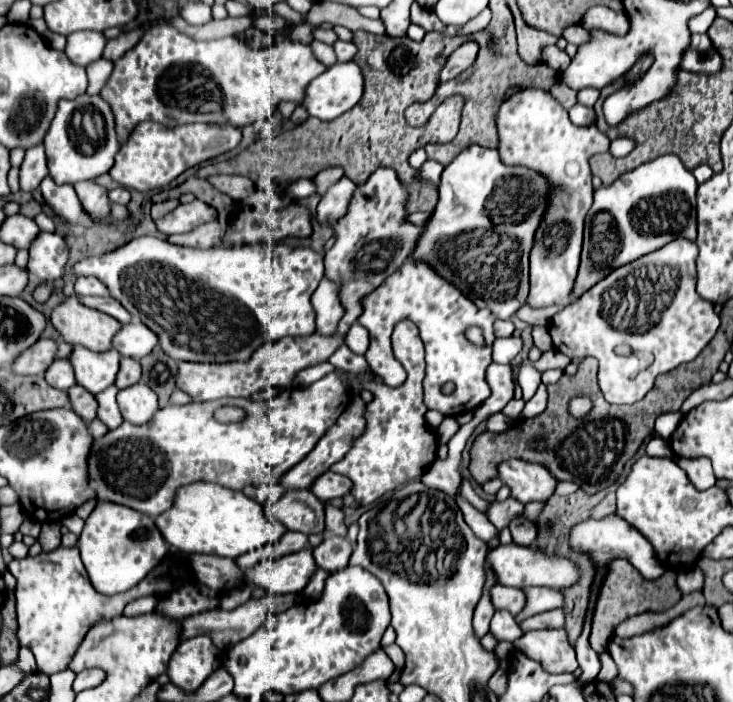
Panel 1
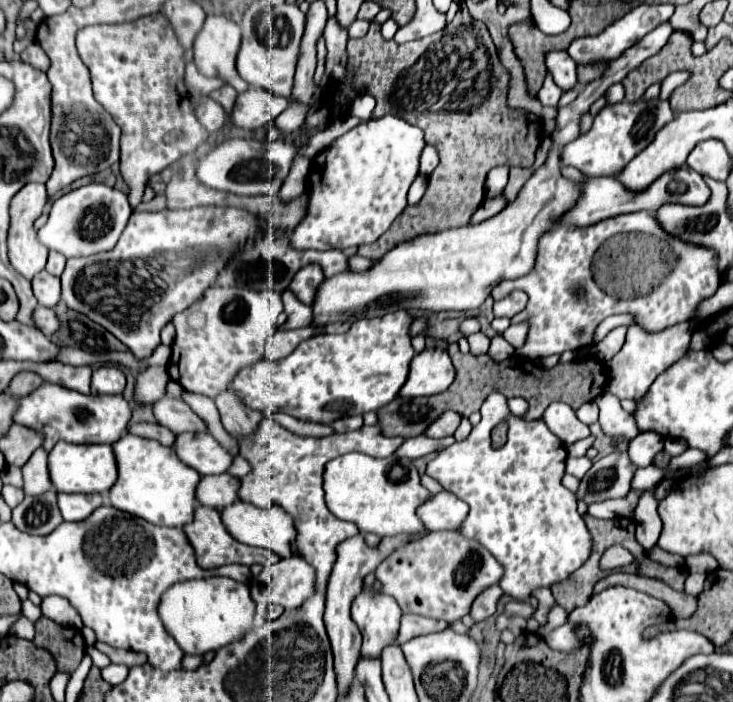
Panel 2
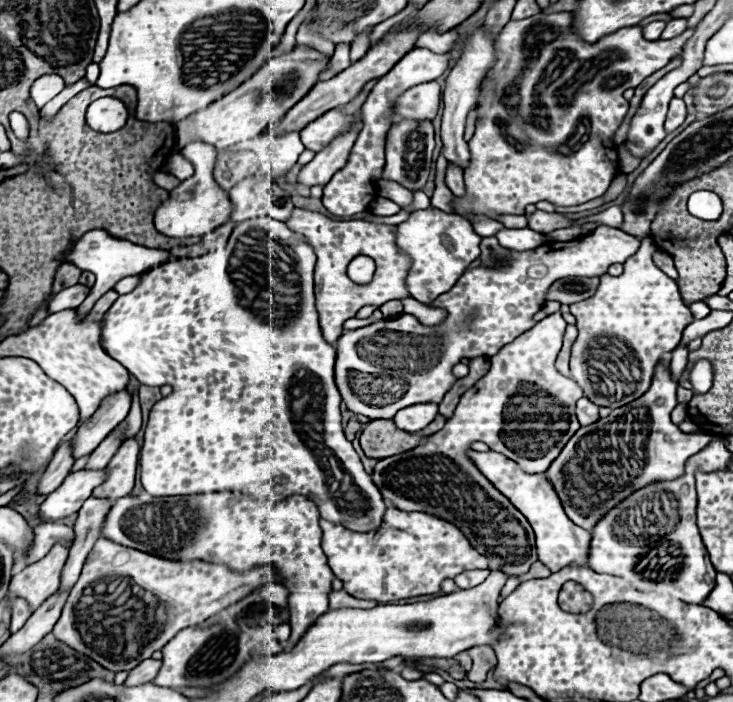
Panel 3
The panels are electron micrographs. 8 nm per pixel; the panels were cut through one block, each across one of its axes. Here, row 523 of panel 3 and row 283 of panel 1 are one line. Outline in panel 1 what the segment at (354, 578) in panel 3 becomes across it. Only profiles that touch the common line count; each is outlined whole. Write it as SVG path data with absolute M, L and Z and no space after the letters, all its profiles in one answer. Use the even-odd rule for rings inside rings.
M406 262L400 266L390 278L382 282L372 294L364 298L364 312L358 322L370 332L370 348L366 352L366 360L374 372L374 376L382 378L384 384L396 388L404 382L402 364L394 358L390 348L390 334L400 320L412 320L426 348L426 378L424 378L424 404L430 410L440 410L444 416L458 416L464 412L472 412L478 408L488 396L490 386L486 382L486 370L494 362L492 360L492 344L494 336L494 316L486 308L478 308L472 300L468 300L458 288L440 278L430 266ZM324 278L312 296L312 306L316 310L316 334L332 336L344 314L338 302L338 286ZM468 326L480 326L484 330L486 346L478 348L464 338L464 330ZM444 382L454 382L452 394L442 394L440 386Z

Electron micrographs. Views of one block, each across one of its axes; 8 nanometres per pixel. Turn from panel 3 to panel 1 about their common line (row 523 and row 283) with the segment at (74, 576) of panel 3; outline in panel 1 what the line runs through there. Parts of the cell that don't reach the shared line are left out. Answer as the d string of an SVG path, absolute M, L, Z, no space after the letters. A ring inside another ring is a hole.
M94 276L78 278L74 288L76 288L78 296L110 296L106 286L102 282L98 282L98 278L94 278Z

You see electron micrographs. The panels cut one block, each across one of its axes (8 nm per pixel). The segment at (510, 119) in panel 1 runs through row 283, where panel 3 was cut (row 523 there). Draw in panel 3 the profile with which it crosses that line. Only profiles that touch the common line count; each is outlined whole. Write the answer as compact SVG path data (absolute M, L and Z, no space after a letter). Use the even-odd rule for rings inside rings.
M470 450L470 458L480 468L480 472L528 518L528 522L532 524L534 534L536 534L538 560L544 566L548 566L550 572L562 570L562 566L570 566L570 564L586 566L592 534L588 530L576 526L574 522L570 522L570 518L562 510L560 498L558 498L552 482L546 478L544 472L528 474L518 464L514 464L510 458L506 458L498 452L492 452L492 450L490 452Z

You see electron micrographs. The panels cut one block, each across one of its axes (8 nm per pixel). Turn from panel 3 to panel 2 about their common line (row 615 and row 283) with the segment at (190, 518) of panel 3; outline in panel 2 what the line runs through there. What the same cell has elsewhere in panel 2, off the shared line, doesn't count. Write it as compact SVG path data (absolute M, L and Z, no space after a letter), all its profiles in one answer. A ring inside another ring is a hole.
M310 264L304 266L294 280L290 282L290 290L296 294L296 298L300 302L304 302L306 306L314 304L314 292L318 292L318 286L324 282L324 274L320 274L320 266L318 264Z

